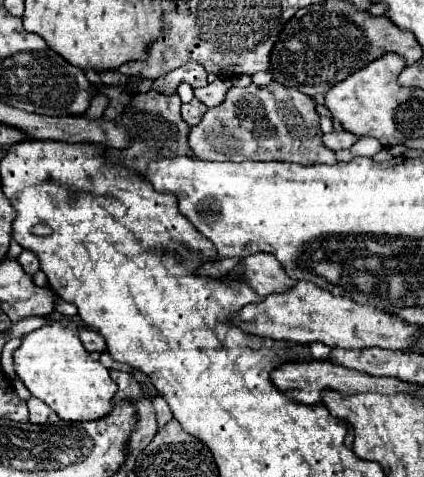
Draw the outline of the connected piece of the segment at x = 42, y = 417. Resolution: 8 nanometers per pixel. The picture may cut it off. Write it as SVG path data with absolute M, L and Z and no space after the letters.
M30 397L28 399L28 409L30 409L30 417L28 417L30 423L42 423L42 425L48 423L48 417L50 417L52 409L44 401Z

